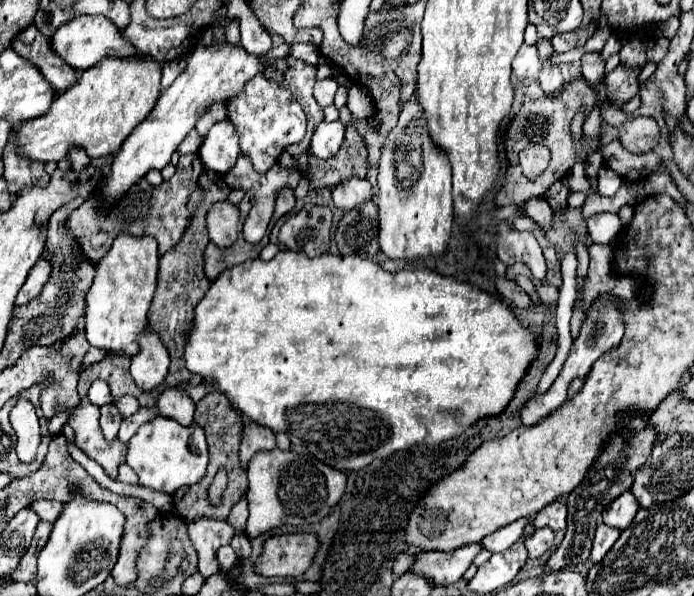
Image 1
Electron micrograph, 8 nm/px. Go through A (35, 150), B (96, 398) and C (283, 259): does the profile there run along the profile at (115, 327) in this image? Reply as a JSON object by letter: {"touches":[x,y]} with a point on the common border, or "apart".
{"A":"apart","B":"apart","C":"apart"}

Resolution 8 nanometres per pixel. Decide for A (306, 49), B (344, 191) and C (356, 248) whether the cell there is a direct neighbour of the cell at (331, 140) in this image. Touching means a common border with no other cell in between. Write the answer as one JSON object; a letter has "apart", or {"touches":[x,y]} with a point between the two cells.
{"A":"apart","B":"apart","C":"apart"}

